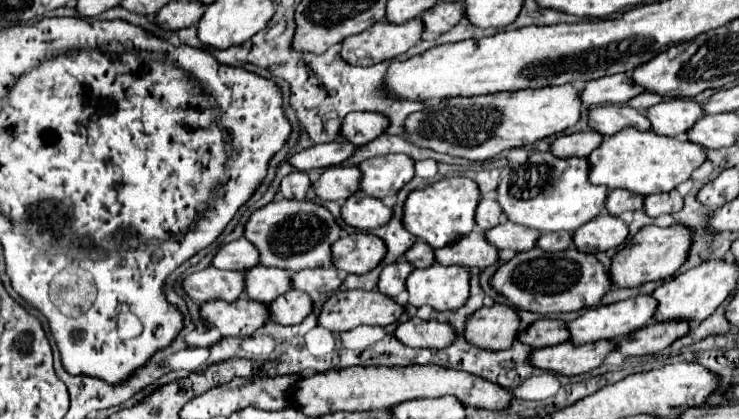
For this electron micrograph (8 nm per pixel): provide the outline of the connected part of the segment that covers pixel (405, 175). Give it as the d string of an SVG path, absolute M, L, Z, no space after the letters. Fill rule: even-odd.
M386 154L364 160L360 170L364 174L360 190L372 198L396 196L414 178L414 158L408 154Z

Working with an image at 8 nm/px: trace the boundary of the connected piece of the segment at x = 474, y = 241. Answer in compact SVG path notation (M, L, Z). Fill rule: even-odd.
M472 230L472 234L456 240L452 246L444 246L436 250L436 262L450 266L466 266L466 268L486 268L498 262L498 248L488 242L484 232Z

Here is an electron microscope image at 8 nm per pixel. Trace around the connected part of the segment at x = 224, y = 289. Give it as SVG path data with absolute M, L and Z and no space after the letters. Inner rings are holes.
M208 266L204 270L198 270L184 278L182 286L188 296L192 296L198 304L208 300L238 300L244 292L244 272L234 270L220 270L214 266Z

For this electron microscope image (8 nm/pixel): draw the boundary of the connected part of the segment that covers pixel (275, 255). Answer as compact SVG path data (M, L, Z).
M274 200L264 208L256 210L248 224L244 238L248 238L260 252L260 264L284 268L290 272L300 272L304 268L332 268L332 244L340 238L340 224L332 216L330 210L318 204L310 204L310 200Z

